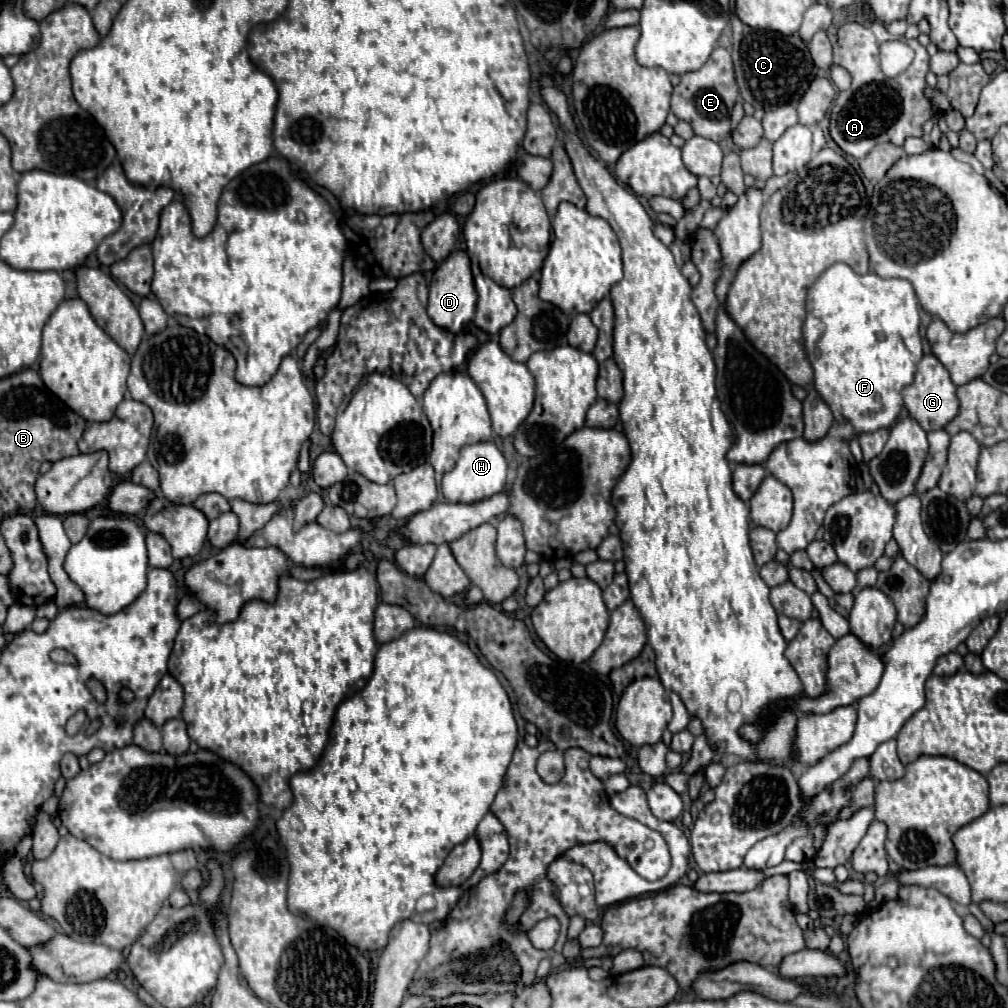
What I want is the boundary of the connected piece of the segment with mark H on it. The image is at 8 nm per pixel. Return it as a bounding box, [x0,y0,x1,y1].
[441,442,507,504]

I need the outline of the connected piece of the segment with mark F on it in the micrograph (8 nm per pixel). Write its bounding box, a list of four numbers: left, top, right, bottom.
[803,262,923,434]

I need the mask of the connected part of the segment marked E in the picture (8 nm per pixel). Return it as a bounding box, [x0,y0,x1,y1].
[671,46,739,142]

